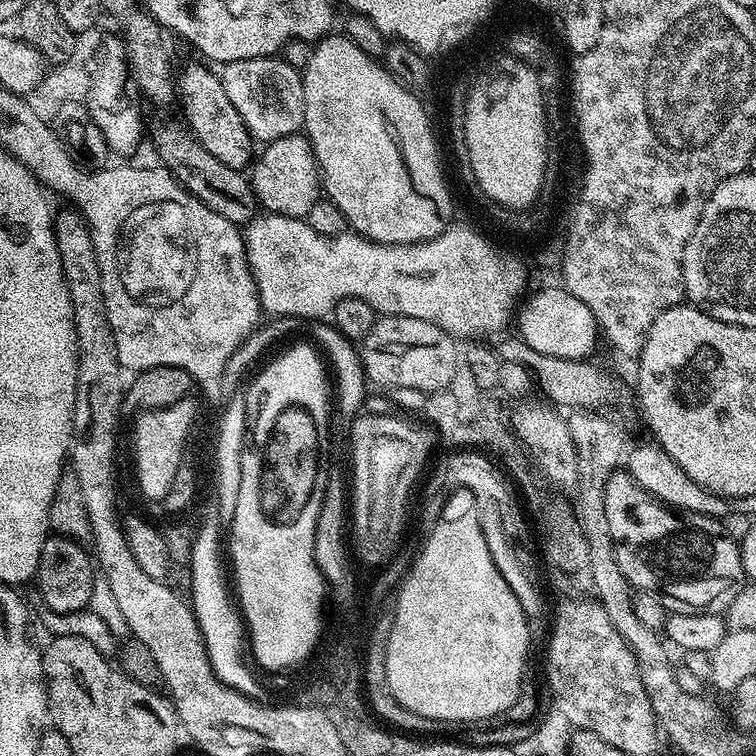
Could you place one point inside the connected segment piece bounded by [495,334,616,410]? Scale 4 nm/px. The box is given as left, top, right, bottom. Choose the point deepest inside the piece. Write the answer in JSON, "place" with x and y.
{"place":[570,384]}

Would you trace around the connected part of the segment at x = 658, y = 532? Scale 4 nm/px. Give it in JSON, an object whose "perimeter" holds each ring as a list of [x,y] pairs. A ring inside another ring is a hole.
{"perimeter":[[[627,470],[610,474],[606,482],[606,519],[614,542],[614,558],[618,558],[618,570],[626,574],[633,589],[659,596],[669,613],[723,613],[746,583],[740,545],[728,535],[719,519],[669,507],[643,489]]]}

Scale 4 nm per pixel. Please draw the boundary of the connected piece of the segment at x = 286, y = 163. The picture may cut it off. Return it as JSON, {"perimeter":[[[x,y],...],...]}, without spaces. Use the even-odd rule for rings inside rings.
{"perimeter":[[[297,134],[267,141],[259,149],[250,168],[252,189],[256,195],[256,203],[265,213],[277,216],[289,216],[295,220],[303,220],[310,214],[314,202],[322,199],[320,167],[316,165],[314,150],[307,135]]]}

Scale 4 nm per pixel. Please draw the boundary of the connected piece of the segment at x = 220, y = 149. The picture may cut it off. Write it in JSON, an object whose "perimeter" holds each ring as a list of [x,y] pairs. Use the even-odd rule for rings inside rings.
{"perimeter":[[[199,63],[188,64],[178,72],[178,104],[184,107],[183,119],[188,129],[196,135],[198,143],[210,150],[210,154],[214,154],[218,162],[226,162],[226,166],[231,168],[247,169],[254,160],[252,135],[242,122],[242,114],[234,110],[234,102],[226,98],[226,90],[219,75],[215,71],[211,72],[207,63]]]}

